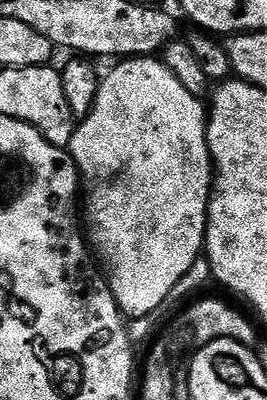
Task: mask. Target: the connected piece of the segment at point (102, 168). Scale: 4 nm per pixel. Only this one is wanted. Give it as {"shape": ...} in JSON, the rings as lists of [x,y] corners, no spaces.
{"shape":[[[157,56],[131,57],[119,60],[115,65],[118,66],[107,77],[105,74],[101,78],[92,111],[77,122],[68,152],[74,158],[74,163],[80,174],[80,189],[84,194],[84,233],[88,238],[89,248],[96,254],[97,260],[104,270],[104,276],[119,309],[127,318],[139,319],[142,316],[148,316],[149,313],[158,313],[161,310],[161,305],[167,304],[173,287],[180,282],[181,276],[192,267],[192,263],[196,261],[204,249],[206,222],[210,212],[212,192],[212,162],[206,138],[208,109],[203,98],[192,95],[192,91],[187,91],[180,83],[180,79],[176,79],[176,75],[172,75],[172,71],[168,71],[165,60],[159,59]]]}

